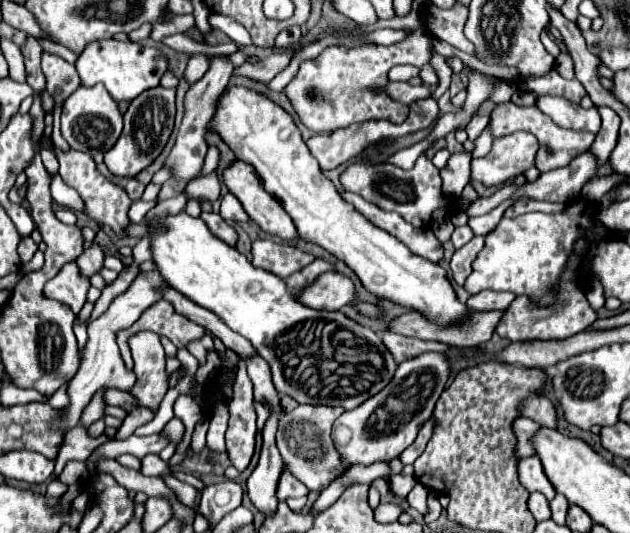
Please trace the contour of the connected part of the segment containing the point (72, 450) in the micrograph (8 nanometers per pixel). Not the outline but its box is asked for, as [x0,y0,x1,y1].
[54,424,108,477]

